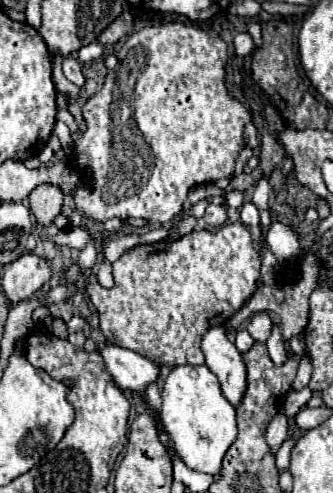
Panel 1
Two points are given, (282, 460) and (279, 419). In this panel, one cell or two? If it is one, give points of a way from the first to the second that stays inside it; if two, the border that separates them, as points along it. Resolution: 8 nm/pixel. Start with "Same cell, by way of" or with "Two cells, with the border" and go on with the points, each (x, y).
Two cells, with the border (274, 454), (276, 454), (276, 452), (279, 450), (279, 447), (287, 440), (288, 418)

